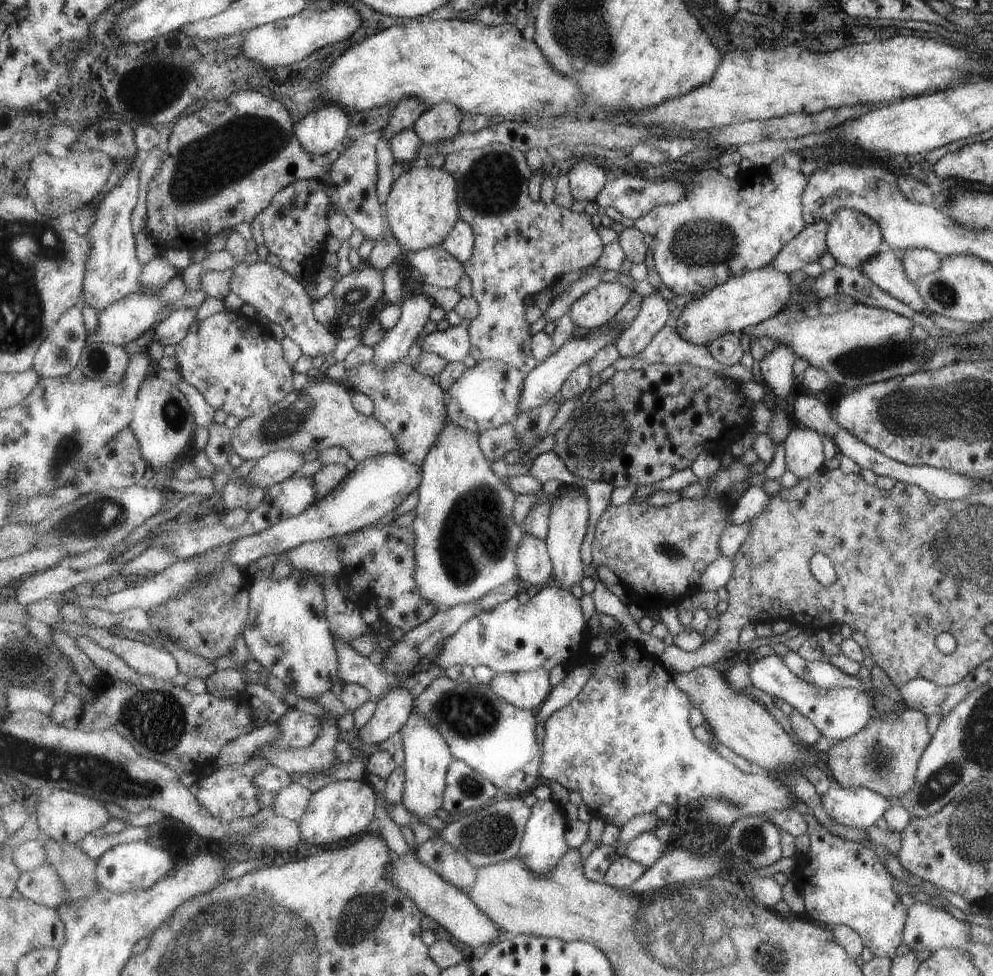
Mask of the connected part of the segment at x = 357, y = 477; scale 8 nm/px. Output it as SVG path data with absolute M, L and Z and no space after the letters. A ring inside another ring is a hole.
M399 453L372 456L361 461L326 497L317 500L300 515L283 519L263 532L235 541L228 552L229 563L247 566L267 555L281 555L307 541L324 541L371 527L394 511L414 490L420 487L422 467L409 462Z

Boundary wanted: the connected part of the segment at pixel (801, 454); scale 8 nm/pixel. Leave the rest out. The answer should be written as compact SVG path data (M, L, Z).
M792 428L784 438L786 470L799 479L823 466L822 435L810 428Z

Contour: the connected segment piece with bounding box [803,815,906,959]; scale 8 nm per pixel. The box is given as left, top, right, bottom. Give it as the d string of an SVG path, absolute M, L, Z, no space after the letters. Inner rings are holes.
M803 815L808 823L807 836L809 847L805 853L805 886L803 892L804 911L811 920L821 926L825 924L845 925L855 931L864 947L873 957L895 958L895 948L903 940L902 930L906 922L905 906L891 890L891 875L882 862L882 858L871 848L859 843L842 839L831 834L816 818Z

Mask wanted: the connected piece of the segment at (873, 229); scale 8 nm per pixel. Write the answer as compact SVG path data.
M843 207L837 209L828 222L826 250L837 264L858 269L878 252L881 235L874 219L861 211Z

